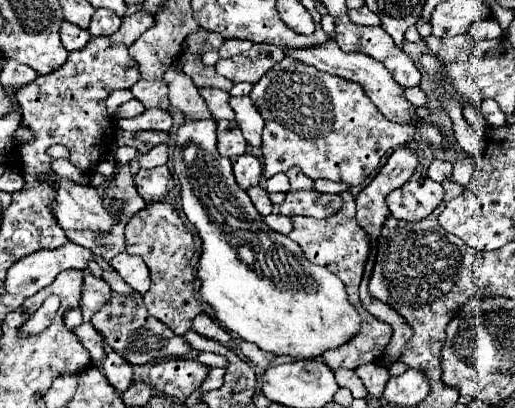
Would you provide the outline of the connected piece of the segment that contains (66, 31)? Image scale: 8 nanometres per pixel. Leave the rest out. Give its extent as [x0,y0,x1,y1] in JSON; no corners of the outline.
[59,22,91,52]

